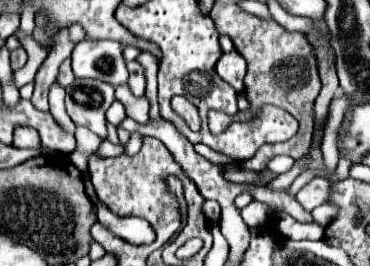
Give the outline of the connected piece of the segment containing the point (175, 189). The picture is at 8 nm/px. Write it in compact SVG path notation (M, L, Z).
M169 176L167 179L167 185L170 193L174 193L179 201L180 211L182 215L182 225L185 225L186 214L187 214L187 204L183 195L183 186L181 181L176 176Z

